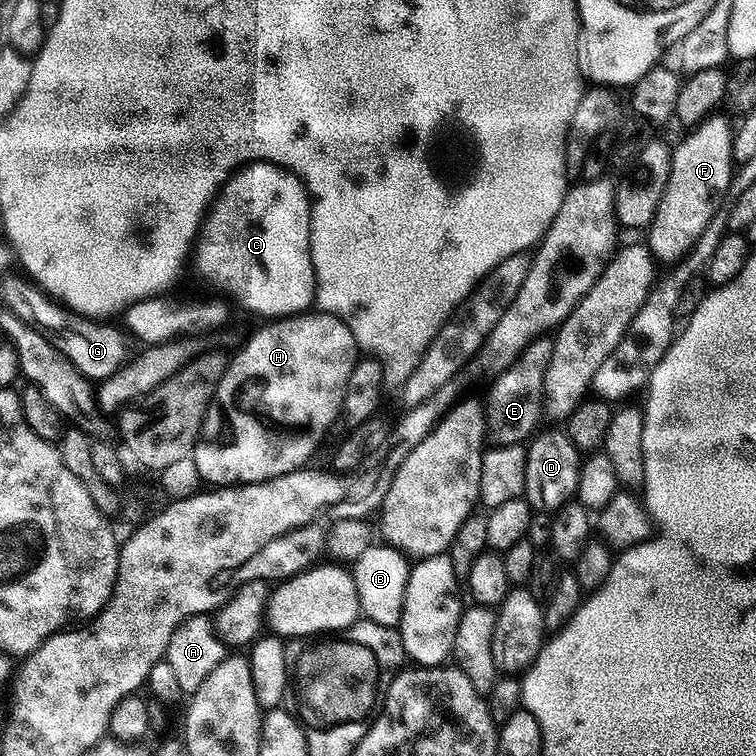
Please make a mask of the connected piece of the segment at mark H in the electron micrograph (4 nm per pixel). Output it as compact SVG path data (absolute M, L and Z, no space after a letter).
M309 310L299 316L282 316L269 319L240 349L231 353L226 374L222 374L222 382L218 382L216 398L208 407L204 416L204 425L200 428L200 438L192 450L191 457L196 460L198 474L201 481L208 486L235 486L241 484L260 484L264 480L273 480L279 476L288 476L292 472L299 472L304 464L316 452L316 447L324 440L324 435L332 428L332 423L342 416L346 382L350 382L350 370L354 370L358 359L358 349L354 334L336 316L319 310Z

